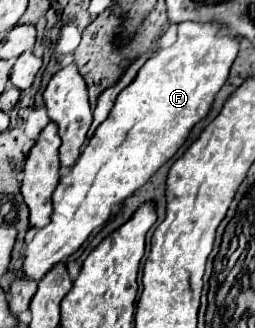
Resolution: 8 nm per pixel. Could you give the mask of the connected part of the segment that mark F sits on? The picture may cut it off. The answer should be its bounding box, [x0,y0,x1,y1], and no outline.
[16,21,238,281]

